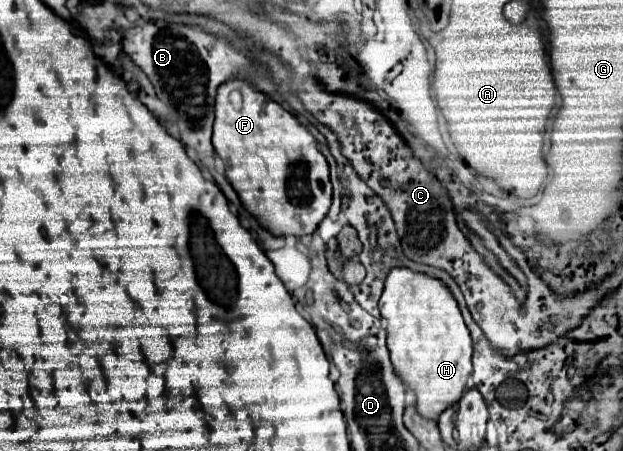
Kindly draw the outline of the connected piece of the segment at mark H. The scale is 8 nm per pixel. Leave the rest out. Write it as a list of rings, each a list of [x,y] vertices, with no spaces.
[[[401,265],[393,267],[385,279],[379,311],[387,319],[387,347],[395,371],[415,391],[417,411],[437,419],[443,409],[461,399],[471,373],[473,343],[453,293],[441,279]]]

